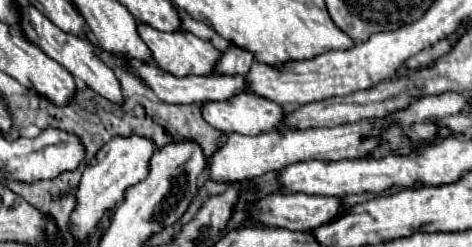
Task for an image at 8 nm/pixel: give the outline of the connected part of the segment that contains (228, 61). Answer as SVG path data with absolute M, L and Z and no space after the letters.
M230 46L216 60L214 74L222 74L222 76L224 74L246 74L252 62L254 62L254 58L250 52L238 48L238 46Z

